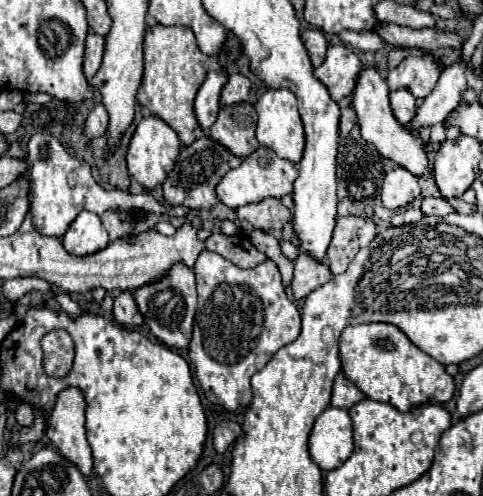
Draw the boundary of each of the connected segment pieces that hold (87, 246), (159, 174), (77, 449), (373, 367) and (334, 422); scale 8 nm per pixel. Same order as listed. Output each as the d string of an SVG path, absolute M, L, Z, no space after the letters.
M83 211L71 223L61 241L71 255L91 255L109 245L109 235L95 213Z
M155 115L143 117L137 123L137 127L135 127L135 133L133 133L133 137L129 141L129 149L127 149L127 169L129 169L129 175L135 177L145 189L151 191L153 187L163 183L167 173L175 165L179 149L181 149L181 145L179 145L177 133L163 119L159 119Z
M69 387L59 393L47 423L47 437L67 461L75 463L85 479L93 475L91 447L85 437L85 399L79 389Z
M363 323L345 327L339 341L343 373L369 399L391 403L399 411L411 411L429 403L447 403L455 395L455 379L437 359L419 351L407 335L389 323Z
M327 407L315 419L311 437L309 437L309 453L311 459L323 469L331 471L339 467L353 451L353 421L347 409Z

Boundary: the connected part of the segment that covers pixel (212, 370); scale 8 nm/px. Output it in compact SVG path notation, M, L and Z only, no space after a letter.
M203 251L195 263L199 305L189 357L207 399L227 411L251 403L249 379L301 331L301 315L289 301L277 265L267 259L255 269L239 269L217 253Z

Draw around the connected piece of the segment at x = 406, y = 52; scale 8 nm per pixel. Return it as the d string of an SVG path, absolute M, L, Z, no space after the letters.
M393 49L393 51L389 51L389 57L387 57L389 69L397 67L397 65L399 65L405 57L409 57L409 55L415 55L415 51L413 51L413 49Z

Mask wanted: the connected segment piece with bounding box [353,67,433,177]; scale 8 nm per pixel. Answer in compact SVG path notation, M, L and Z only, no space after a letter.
M367 67L367 69L361 71L361 75L357 79L357 85L355 85L355 91L353 91L353 109L355 109L355 115L357 115L359 127L361 127L361 137L367 143L375 145L375 149L383 157L387 157L387 159L395 161L397 165L405 167L415 177L433 175L433 169L429 167L429 157L427 157L427 151L425 151L425 141L419 137L419 133L405 131L405 127L395 119L395 115L391 111L391 105L389 105L389 87L381 79L377 69Z

